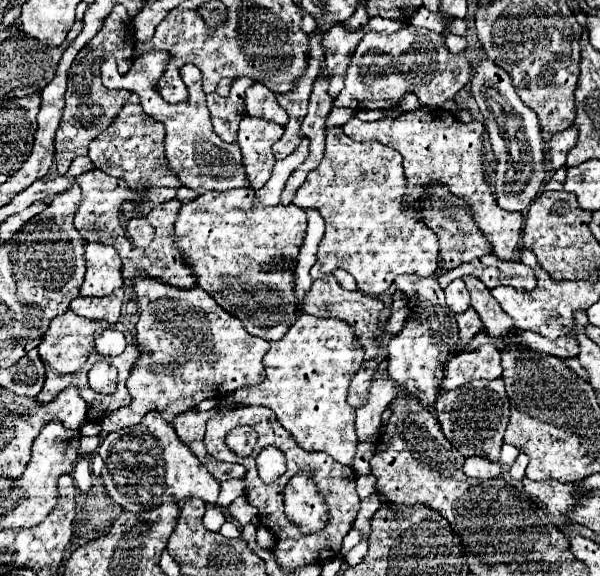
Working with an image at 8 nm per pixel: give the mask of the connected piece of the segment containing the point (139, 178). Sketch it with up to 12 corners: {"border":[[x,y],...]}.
{"border":[[132,94],[114,122],[90,142],[90,160],[148,206],[176,196],[164,160],[164,126]]}

